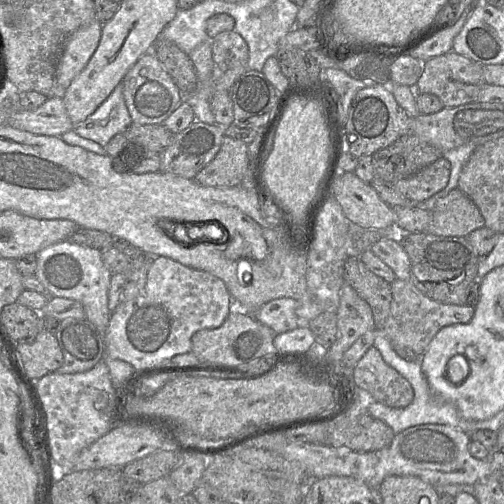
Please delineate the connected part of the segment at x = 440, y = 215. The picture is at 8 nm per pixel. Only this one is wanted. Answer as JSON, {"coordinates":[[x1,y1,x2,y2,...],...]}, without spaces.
{"coordinates":[[456,188,456,189,451,190,445,197,439,199,436,202,433,210,431,211,431,221,430,221,430,224,427,226,427,231,426,232,418,232,418,233,428,233,428,234,436,235,436,236,467,237,467,235,469,233,471,233,472,231,482,228,484,226,485,226,485,220,484,220,484,217,482,216,480,210,478,209,478,207,464,192,462,192,460,189]]}

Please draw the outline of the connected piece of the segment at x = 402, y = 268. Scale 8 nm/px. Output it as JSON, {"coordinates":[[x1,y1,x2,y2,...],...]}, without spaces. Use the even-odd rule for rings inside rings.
{"coordinates":[[398,236,384,237,375,242,370,250,392,269,397,279,410,280,410,260]]}

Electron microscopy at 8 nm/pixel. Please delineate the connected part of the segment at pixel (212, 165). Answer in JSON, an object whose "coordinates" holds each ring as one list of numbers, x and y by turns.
{"coordinates":[[224,135,219,151,195,176,203,186,232,187,240,185,248,168,248,144]]}

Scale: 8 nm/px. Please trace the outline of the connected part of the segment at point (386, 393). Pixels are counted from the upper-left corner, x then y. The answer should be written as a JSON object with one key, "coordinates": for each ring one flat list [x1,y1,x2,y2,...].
{"coordinates":[[374,346,359,360,351,376,356,388,365,390,371,401,391,408,404,408,413,401,414,391,409,381,387,365]]}

